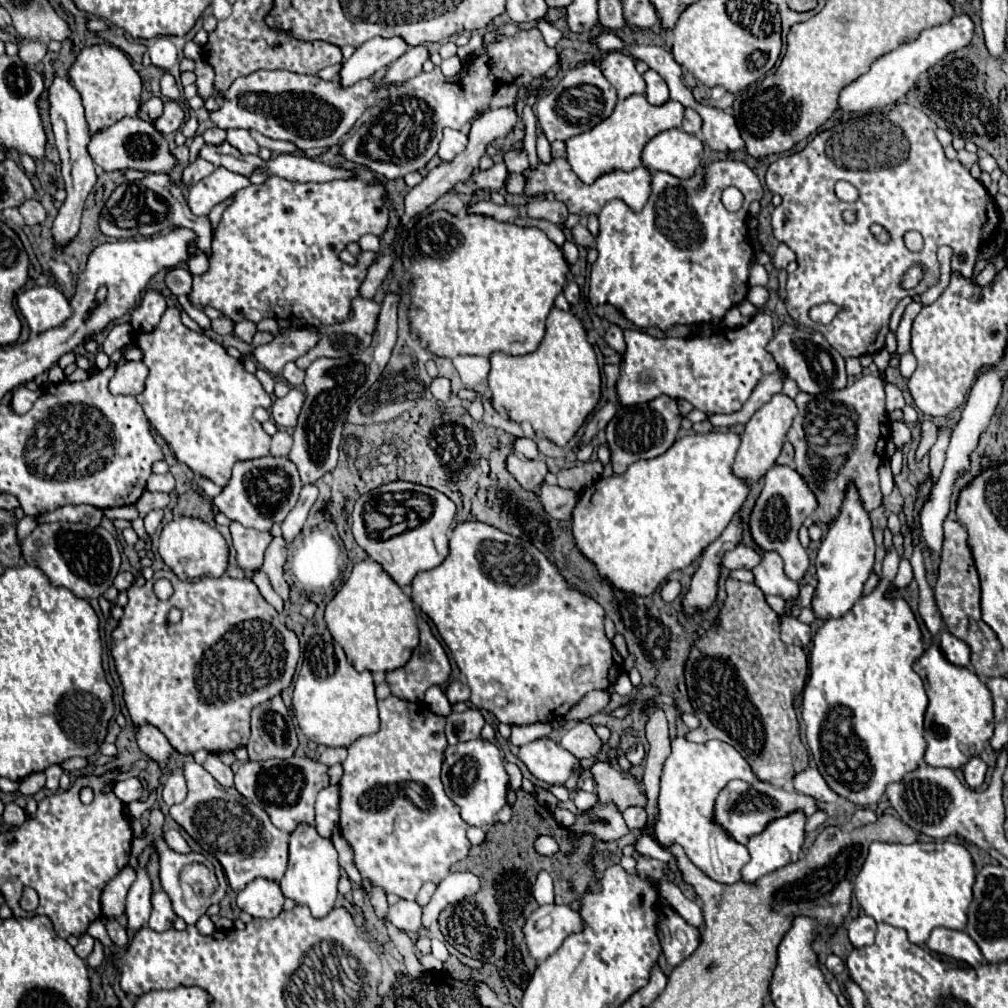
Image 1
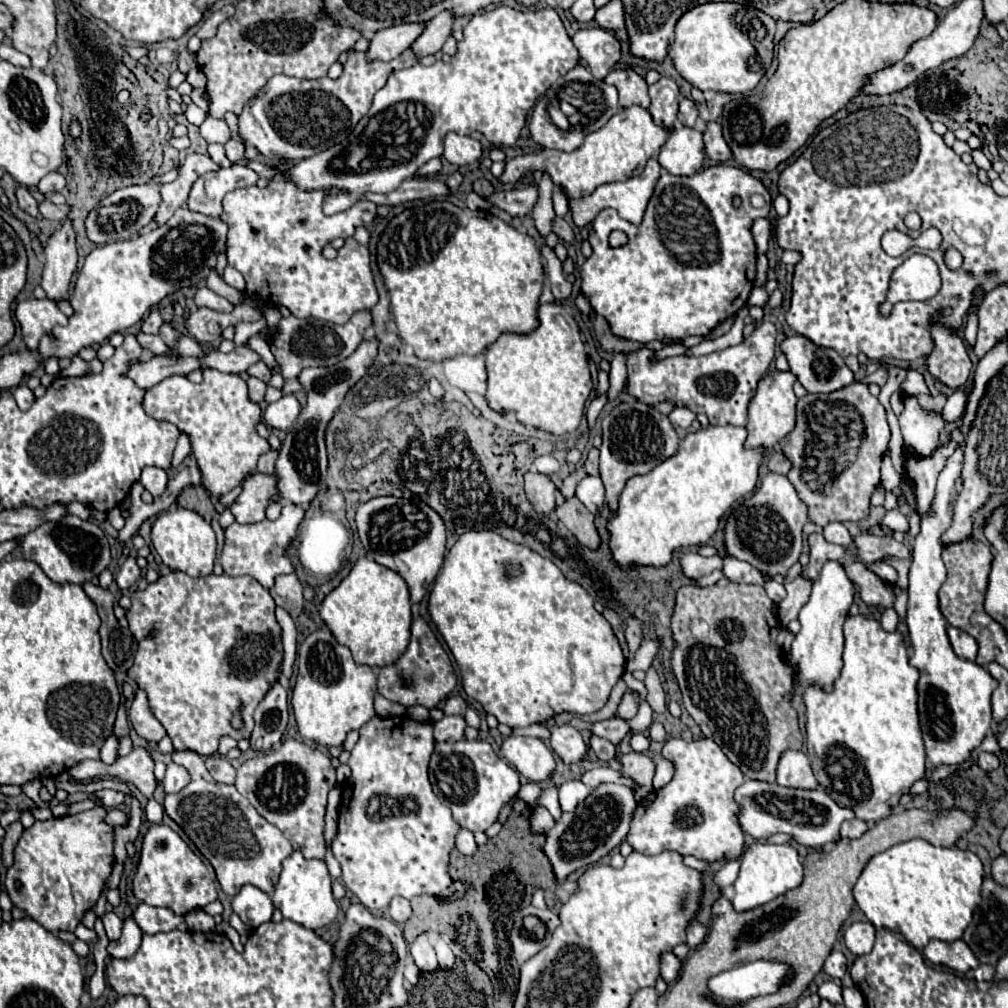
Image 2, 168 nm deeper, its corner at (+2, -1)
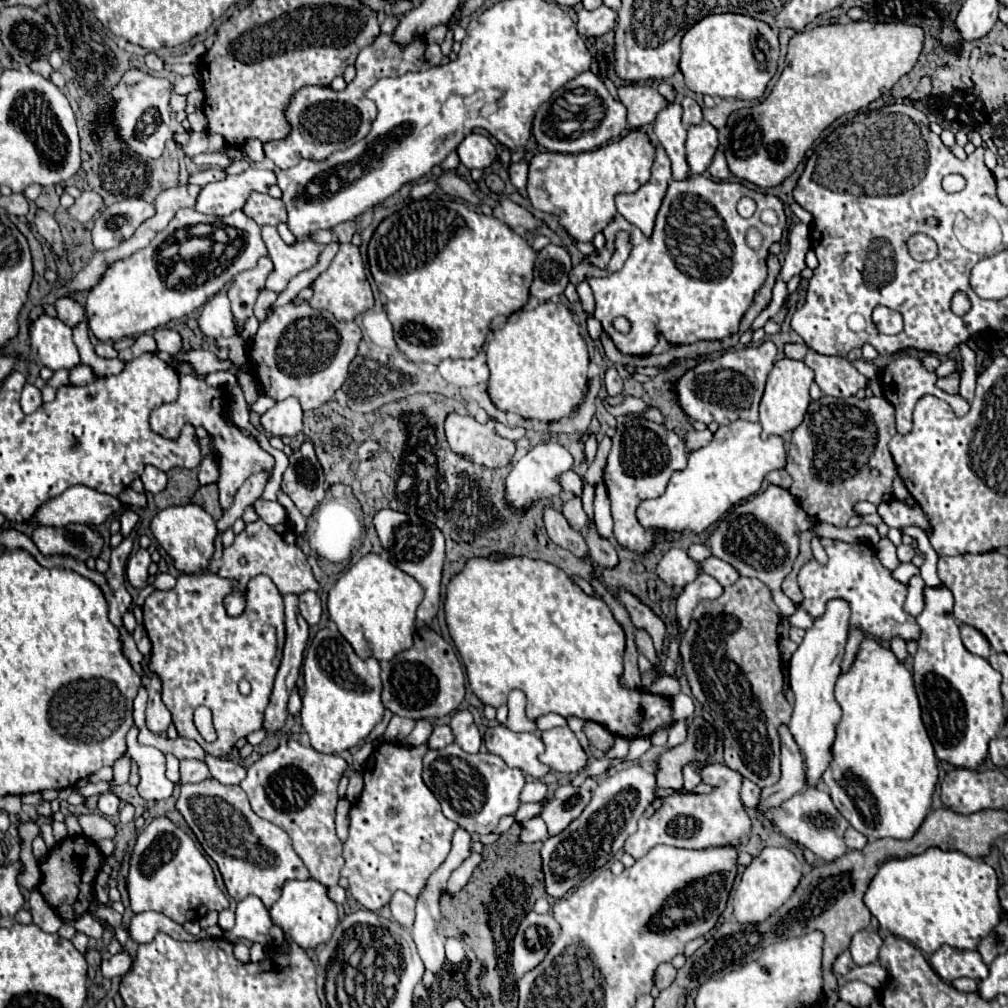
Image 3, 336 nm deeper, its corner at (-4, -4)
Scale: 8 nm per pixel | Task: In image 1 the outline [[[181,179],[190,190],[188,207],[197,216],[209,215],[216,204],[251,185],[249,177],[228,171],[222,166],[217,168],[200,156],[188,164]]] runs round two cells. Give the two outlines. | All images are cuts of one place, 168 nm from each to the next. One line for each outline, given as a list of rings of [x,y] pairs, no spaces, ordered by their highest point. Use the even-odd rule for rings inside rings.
[[[198,156],[193,163],[189,163],[188,167],[184,169],[181,179],[189,187],[192,186],[192,184],[201,181],[204,177],[211,175],[216,168],[217,167],[215,167],[213,163],[209,163]]]
[[[218,166],[211,175],[189,186],[188,207],[197,216],[207,216],[216,204],[251,185],[249,177]]]

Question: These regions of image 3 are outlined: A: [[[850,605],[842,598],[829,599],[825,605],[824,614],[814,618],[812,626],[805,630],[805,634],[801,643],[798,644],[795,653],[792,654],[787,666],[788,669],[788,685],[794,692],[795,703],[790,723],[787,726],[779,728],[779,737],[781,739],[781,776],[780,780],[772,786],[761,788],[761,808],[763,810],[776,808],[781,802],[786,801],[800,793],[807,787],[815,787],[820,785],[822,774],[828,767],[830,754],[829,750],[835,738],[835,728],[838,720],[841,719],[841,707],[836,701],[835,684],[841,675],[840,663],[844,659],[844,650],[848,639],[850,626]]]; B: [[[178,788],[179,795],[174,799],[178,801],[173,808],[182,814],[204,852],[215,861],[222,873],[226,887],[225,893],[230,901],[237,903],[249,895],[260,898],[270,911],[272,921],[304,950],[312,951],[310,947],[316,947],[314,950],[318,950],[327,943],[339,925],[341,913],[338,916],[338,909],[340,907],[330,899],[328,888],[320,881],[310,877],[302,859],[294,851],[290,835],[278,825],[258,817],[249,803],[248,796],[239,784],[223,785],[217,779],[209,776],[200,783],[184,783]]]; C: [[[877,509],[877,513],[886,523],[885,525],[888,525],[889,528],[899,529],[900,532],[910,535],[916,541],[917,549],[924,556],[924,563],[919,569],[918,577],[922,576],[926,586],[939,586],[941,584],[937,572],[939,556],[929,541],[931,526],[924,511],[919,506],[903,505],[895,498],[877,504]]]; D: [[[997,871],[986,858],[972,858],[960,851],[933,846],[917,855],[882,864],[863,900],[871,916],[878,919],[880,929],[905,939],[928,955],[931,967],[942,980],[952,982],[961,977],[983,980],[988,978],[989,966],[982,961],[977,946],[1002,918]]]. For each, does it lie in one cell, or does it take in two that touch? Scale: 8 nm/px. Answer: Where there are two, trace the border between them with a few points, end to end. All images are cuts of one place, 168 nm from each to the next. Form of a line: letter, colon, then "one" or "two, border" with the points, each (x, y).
A: two, border (787, 726), (793, 736), (793, 740), (803, 755), (806, 770), (805, 784), (807, 786)
B: two, border (309, 878), (286, 880), (281, 886), (278, 898), (269, 909)
C: two, border (899, 529), (908, 524), (916, 524), (928, 535)
D: two, border (976, 950), (956, 948), (949, 944), (942, 944), (928, 955)

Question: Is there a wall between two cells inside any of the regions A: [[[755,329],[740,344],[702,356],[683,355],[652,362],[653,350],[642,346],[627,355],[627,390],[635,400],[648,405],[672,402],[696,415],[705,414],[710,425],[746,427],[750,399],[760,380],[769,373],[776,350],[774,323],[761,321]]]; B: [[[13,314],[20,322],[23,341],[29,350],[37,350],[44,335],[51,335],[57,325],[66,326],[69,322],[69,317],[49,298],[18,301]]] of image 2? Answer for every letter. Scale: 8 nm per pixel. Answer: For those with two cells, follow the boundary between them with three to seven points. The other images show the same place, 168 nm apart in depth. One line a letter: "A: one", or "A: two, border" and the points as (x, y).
A: one
B: one

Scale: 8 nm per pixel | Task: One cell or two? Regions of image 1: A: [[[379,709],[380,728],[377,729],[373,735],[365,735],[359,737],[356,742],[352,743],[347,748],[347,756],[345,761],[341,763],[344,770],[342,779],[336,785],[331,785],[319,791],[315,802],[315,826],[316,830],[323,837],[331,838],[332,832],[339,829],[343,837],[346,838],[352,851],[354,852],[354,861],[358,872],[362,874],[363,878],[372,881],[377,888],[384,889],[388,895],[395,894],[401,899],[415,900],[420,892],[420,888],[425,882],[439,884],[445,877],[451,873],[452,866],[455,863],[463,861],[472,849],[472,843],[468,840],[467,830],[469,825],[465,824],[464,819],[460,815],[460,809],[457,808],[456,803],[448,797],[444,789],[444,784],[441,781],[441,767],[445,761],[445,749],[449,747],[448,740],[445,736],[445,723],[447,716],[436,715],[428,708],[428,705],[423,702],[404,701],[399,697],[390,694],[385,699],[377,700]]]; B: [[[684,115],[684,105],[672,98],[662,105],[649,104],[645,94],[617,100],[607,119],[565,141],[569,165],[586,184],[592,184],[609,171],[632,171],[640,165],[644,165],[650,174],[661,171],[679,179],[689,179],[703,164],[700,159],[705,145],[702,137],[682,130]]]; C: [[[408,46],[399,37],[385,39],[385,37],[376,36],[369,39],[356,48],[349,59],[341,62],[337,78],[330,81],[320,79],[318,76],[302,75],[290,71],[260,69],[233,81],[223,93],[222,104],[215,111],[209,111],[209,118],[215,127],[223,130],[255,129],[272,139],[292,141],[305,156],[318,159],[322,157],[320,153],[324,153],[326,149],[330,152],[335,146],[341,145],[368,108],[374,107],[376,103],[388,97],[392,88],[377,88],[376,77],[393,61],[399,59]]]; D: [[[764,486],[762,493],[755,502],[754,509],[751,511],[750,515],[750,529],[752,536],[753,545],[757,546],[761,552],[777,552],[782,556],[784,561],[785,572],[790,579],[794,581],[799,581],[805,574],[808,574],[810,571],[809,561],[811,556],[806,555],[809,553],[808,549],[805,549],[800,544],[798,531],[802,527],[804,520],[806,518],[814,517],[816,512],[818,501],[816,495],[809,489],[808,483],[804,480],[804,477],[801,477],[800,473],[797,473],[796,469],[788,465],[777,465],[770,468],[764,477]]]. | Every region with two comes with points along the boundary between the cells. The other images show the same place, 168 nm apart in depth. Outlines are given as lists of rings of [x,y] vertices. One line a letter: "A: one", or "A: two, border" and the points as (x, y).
A: two, border (338, 784), (338, 806), (339, 828)
B: two, border (680, 128), (668, 128), (658, 132), (641, 149), (640, 160), (642, 164)
C: two, border (338, 77), (338, 83), (343, 87), (350, 86), (364, 78), (375, 78)
D: one

